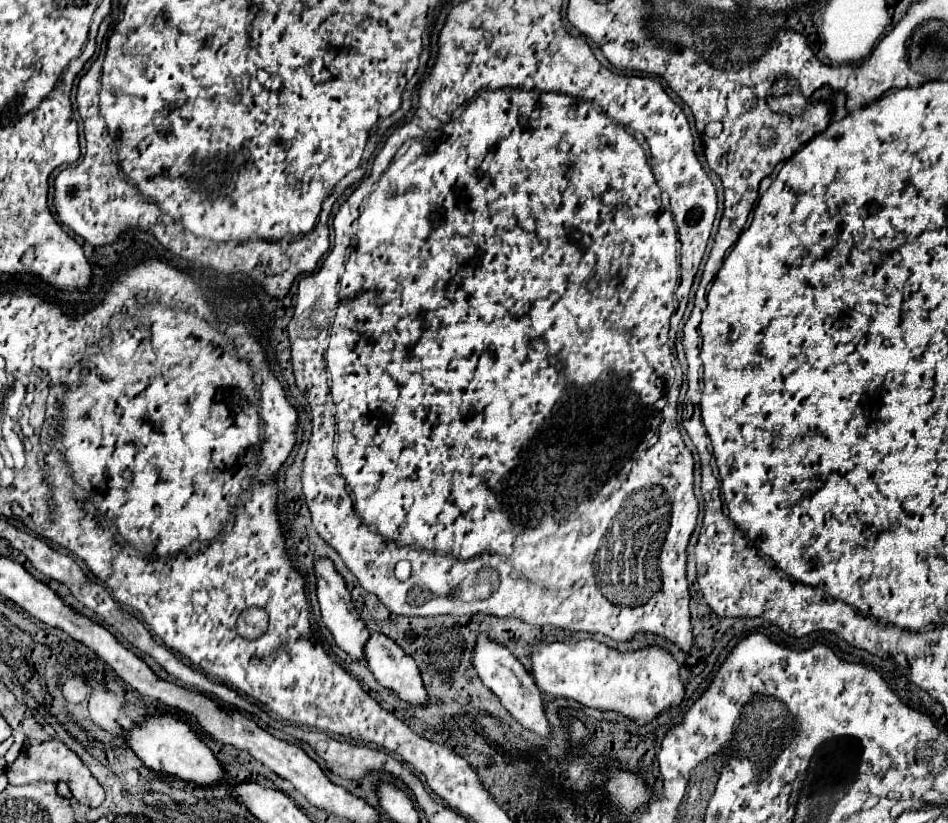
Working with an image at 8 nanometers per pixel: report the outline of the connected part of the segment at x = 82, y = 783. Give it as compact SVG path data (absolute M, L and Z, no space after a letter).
M46 741L40 745L32 745L28 749L22 749L16 761L12 765L6 765L6 775L12 785L30 785L30 783L48 783L48 781L56 783L62 779L68 783L78 803L88 807L98 807L102 803L102 785L92 777L90 769L82 763L82 759L60 741Z

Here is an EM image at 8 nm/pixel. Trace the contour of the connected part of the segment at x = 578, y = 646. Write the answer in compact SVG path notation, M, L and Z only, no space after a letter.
M584 639L578 643L560 643L560 641L536 643L532 645L530 663L532 663L532 677L540 691L548 695L556 695L556 697L574 699L586 707L614 709L630 719L636 719L640 725L648 723L650 719L654 719L660 711L668 709L670 705L678 705L684 697L684 685L680 681L676 659L672 657L670 651L666 651L664 647L656 643L644 645L636 651L626 651L626 653L612 649L604 643L598 643L594 639Z

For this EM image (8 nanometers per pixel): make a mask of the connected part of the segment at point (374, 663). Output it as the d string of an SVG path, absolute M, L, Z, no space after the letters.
M376 631L370 633L370 639L364 645L364 659L376 681L396 691L400 699L414 705L428 703L418 665L390 637Z

